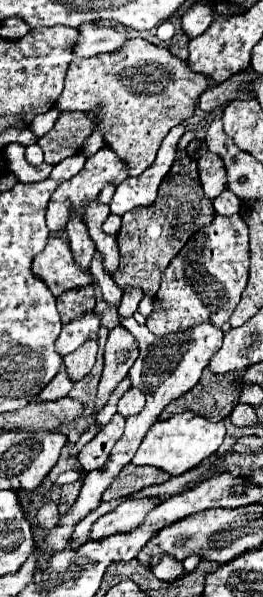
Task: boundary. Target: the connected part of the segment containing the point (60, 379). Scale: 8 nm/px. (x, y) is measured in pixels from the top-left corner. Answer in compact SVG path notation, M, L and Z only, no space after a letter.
M61 368L57 372L57 376L53 378L53 382L49 382L49 386L45 386L45 390L41 390L39 398L45 400L45 402L47 400L59 400L59 398L67 396L71 388L73 388L73 380L67 376L65 368Z

